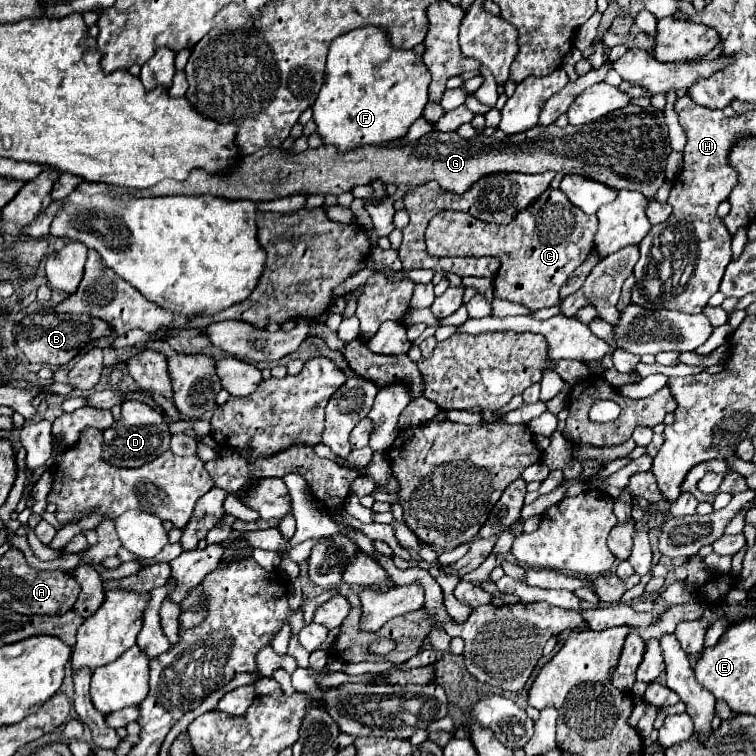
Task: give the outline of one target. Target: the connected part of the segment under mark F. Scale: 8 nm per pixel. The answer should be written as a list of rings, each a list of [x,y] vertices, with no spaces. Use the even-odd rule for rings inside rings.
[[[378,28],[350,30],[338,36],[328,52],[324,84],[312,106],[316,134],[340,152],[398,140],[422,116],[428,86],[430,72],[412,50],[392,48],[388,36]]]

